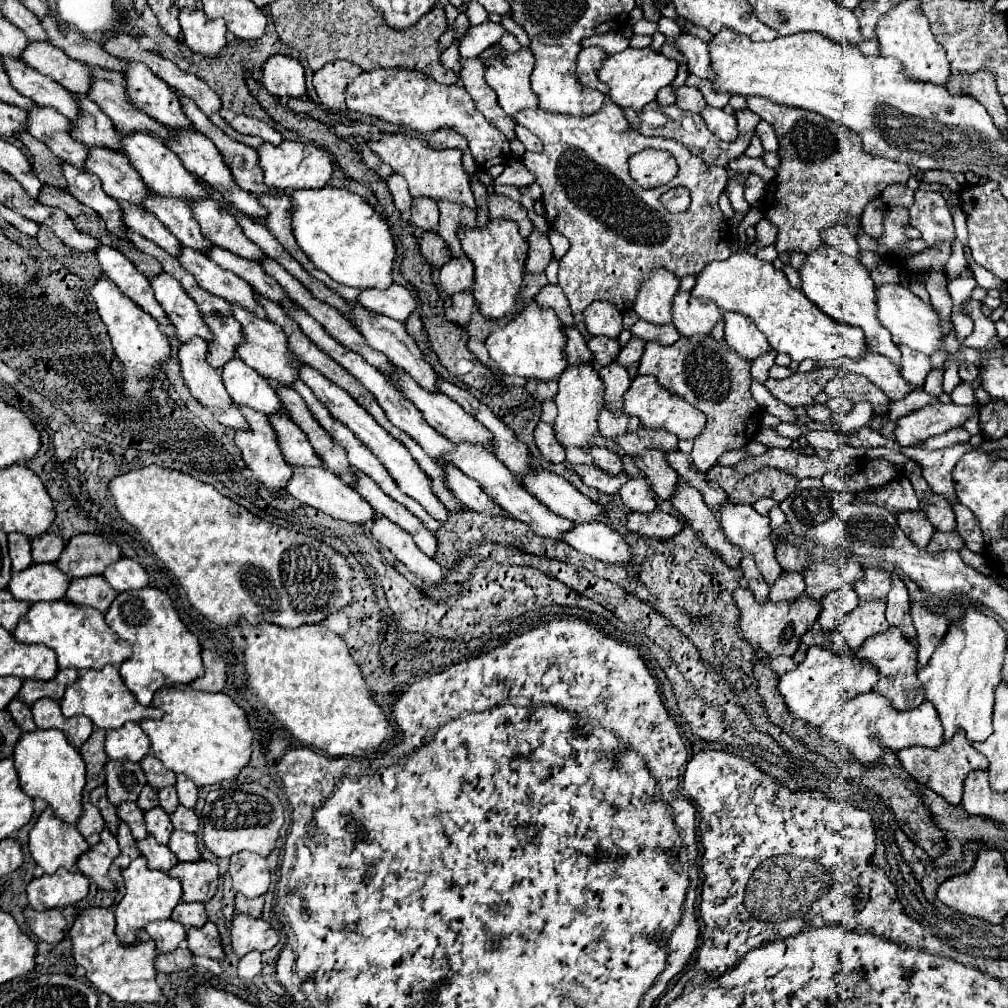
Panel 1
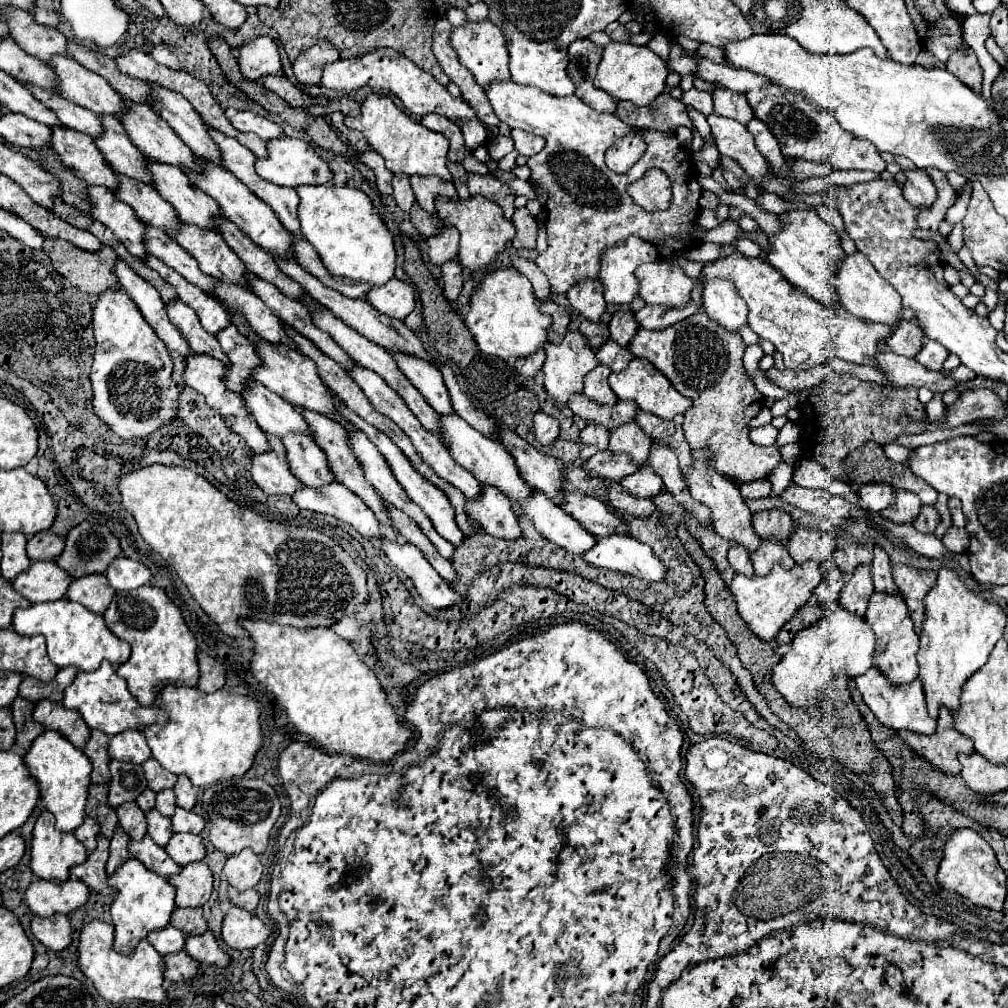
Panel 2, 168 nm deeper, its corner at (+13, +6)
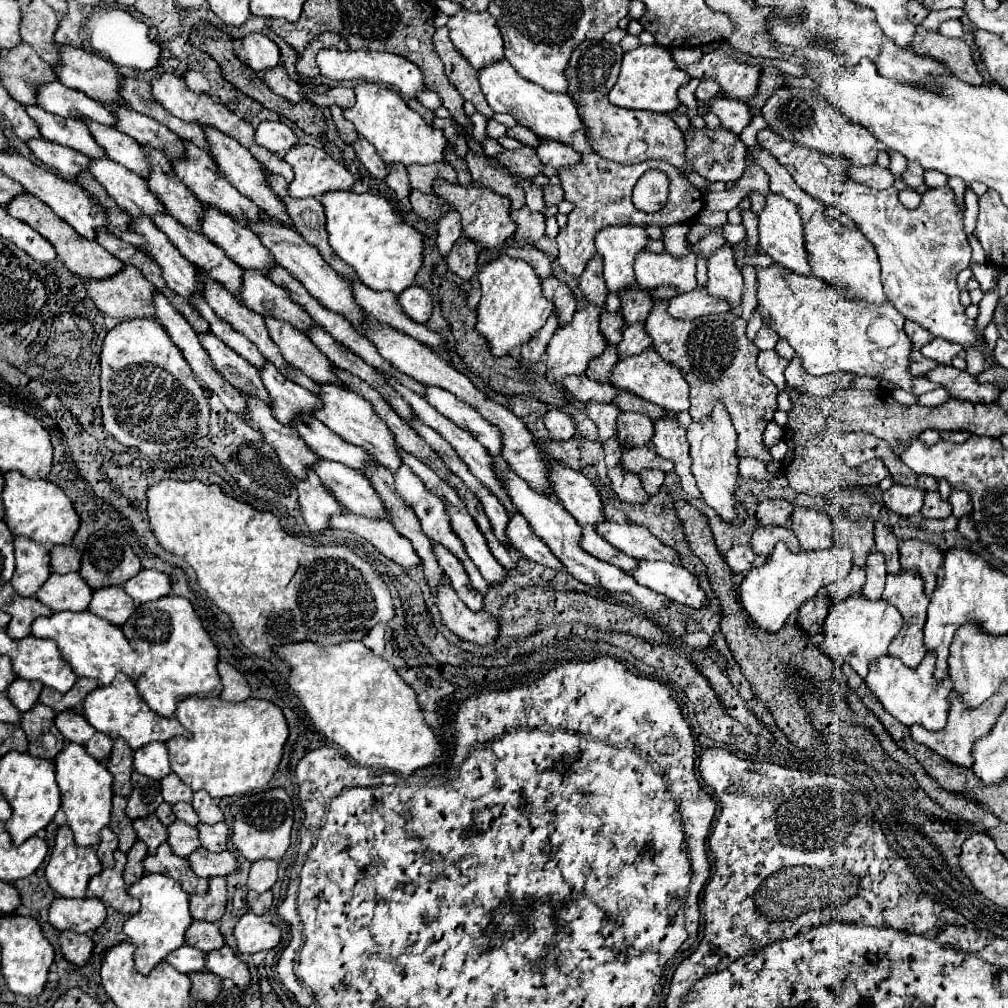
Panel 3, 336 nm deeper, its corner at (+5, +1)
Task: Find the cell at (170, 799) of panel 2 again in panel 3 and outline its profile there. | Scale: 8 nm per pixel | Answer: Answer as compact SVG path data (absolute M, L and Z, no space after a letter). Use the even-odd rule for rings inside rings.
M177 803L177 805L173 805L173 813L177 815L177 819L185 821L187 825L195 827L199 823L199 817L197 817L195 809L191 807L191 803Z

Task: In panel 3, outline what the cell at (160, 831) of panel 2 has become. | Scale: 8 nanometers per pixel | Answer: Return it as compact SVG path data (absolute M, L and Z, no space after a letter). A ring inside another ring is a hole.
M177 819L177 821L169 827L169 845L173 847L173 853L175 853L175 855L189 857L195 849L201 847L197 827L189 827L187 823L181 823L181 821Z

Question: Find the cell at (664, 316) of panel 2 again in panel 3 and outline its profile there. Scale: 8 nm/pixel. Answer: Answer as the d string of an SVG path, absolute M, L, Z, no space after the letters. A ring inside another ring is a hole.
M695 287L689 293L677 295L669 301L669 315L677 319L695 319L711 313L731 311L733 305L725 299L713 299L707 293L707 287Z

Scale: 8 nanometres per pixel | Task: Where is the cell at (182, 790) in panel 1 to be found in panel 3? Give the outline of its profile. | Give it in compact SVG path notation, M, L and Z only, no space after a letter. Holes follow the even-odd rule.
M197 791L193 795L193 809L197 811L203 825L215 825L215 823L223 821L223 813L217 807L217 801L211 799L207 791Z

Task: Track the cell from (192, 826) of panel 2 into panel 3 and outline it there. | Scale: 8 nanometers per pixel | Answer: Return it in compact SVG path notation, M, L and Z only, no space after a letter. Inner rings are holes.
M217 823L217 825L199 825L199 833L201 833L201 845L207 851L219 853L227 849L227 835L229 829L225 823Z

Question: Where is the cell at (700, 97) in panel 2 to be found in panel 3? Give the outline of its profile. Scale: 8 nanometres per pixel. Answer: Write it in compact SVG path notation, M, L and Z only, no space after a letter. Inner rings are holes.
M715 97L711 101L711 111L721 119L723 127L727 127L729 131L733 129L737 135L753 119L753 111L745 103L737 103L737 101L725 99L725 97Z

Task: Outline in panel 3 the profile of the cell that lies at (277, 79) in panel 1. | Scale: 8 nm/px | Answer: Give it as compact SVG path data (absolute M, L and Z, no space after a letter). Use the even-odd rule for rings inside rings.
M249 33L241 39L241 47L235 49L235 55L247 63L255 73L273 69L281 63L279 47L265 37L263 33Z

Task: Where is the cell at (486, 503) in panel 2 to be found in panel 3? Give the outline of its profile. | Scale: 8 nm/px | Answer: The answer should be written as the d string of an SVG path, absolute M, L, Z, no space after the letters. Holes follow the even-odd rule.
M521 513L511 515L511 521L507 525L507 537L523 557L551 569L563 569L563 563L549 551L549 547L545 547L541 539L537 539L537 535L533 535L533 529Z

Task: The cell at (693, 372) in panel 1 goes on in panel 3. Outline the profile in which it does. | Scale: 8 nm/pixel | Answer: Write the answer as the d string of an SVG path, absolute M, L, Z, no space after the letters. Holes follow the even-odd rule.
M657 299L645 329L653 339L653 347L669 363L681 369L685 381L689 383L691 407L689 413L693 419L703 419L709 415L709 407L717 399L727 405L731 421L737 431L737 457L757 457L765 463L771 461L767 447L763 445L763 433L767 423L777 411L777 387L757 369L759 349L745 335L745 319L729 313L717 313L697 319L675 319L667 313L669 301Z

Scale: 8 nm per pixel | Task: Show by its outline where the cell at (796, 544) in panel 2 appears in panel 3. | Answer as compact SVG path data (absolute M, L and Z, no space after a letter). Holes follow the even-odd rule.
M795 507L791 529L799 537L799 543L805 551L831 547L831 521L825 513L807 507Z

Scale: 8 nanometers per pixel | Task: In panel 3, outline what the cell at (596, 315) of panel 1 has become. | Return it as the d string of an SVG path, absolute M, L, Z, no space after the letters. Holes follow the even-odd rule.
M597 253L585 267L579 279L579 289L583 291L583 297L599 307L605 307L605 297L607 297L607 287L603 279L603 259Z

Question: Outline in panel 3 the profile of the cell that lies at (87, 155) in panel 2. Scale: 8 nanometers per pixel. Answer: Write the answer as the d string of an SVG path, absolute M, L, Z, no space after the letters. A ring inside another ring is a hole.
M109 157L91 159L89 171L93 177L107 189L107 193L117 201L121 209L125 209L131 217L155 217L165 213L165 205L149 191L145 179L133 175L129 169L113 163Z

